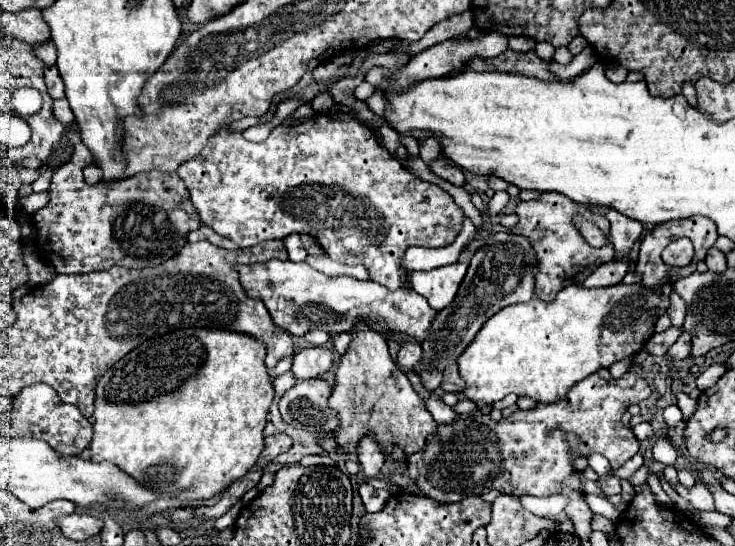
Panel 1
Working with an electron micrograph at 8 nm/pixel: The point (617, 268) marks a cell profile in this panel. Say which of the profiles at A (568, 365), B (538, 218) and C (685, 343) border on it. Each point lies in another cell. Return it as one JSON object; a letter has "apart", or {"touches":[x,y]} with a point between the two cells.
{"A":{"touches":[600,286]},"B":{"touches":[597,268]},"C":"apart"}

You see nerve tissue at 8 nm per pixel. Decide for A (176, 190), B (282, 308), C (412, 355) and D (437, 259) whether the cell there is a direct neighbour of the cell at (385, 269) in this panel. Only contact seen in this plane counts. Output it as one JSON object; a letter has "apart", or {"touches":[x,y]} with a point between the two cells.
{"A":{"touches":[189,196]},"B":{"touches":[386,285]},"C":"apart","D":{"touches":[431,247]}}

